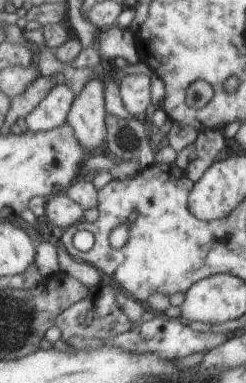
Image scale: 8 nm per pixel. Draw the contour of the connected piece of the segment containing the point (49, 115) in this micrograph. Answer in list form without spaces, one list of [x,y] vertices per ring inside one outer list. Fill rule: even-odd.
[[[56,84],[44,99],[25,117],[28,130],[43,132],[67,121],[75,95],[66,84]]]

